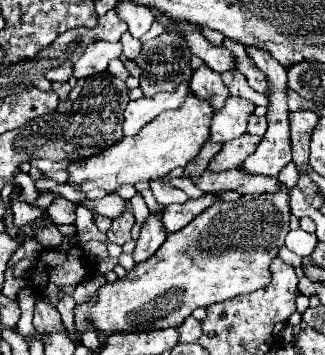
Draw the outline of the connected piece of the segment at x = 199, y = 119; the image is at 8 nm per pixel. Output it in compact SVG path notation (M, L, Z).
M190 94L190 98L186 98L186 104L182 104L182 108L162 112L162 116L146 124L136 136L122 138L108 150L90 156L82 162L72 162L68 166L68 176L70 176L68 184L74 184L84 194L94 188L102 188L106 190L106 194L112 194L124 184L138 184L166 176L170 170L186 166L186 162L190 162L200 152L208 136L210 116L214 116L210 102L198 100L194 94Z

